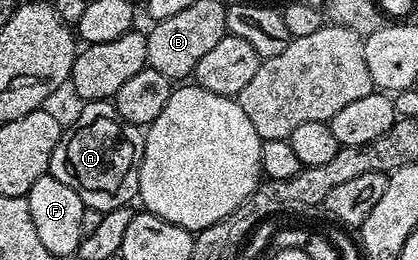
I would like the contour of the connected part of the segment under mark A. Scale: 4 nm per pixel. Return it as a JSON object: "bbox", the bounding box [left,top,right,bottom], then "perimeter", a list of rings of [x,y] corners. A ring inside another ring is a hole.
{"bbox":[50,101,144,215],"perimeter":[[[110,101],[88,102],[80,107],[79,115],[53,148],[50,174],[61,184],[69,184],[84,206],[97,208],[104,215],[113,208],[131,206],[139,193],[144,131],[124,120]]]}

